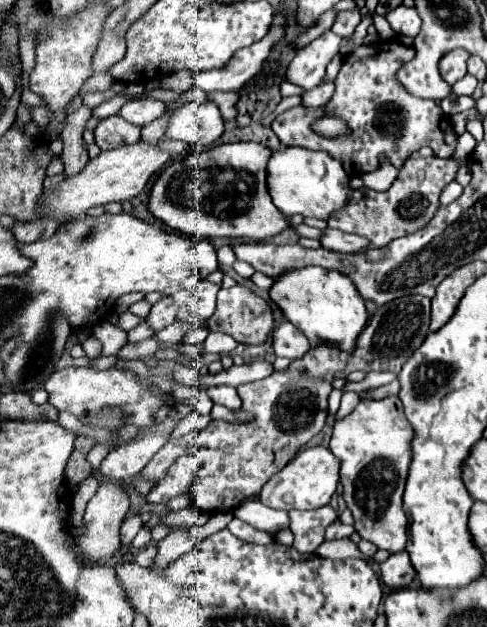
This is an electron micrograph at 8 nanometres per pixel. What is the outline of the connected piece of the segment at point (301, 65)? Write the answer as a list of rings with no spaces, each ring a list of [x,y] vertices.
[[[333,31],[323,33],[319,39],[297,51],[293,61],[289,63],[285,79],[303,87],[303,91],[319,87],[323,83],[327,63],[339,53],[339,43],[341,39]]]

